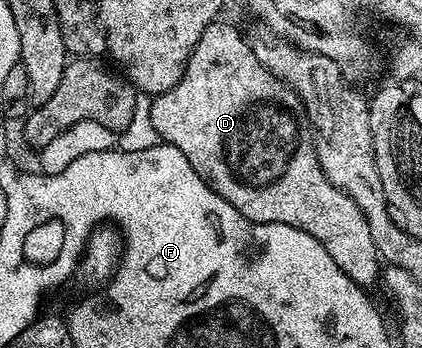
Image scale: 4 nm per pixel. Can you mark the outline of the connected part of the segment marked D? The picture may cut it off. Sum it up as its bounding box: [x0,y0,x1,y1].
[150,21,383,289]

